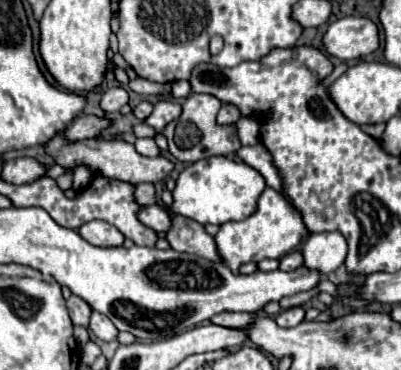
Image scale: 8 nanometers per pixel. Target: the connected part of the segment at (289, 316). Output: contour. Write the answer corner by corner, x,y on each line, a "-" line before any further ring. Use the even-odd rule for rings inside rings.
292,307
292,309
282,311
282,313
276,317
276,323
278,323
280,327
296,327
302,319
304,319
304,309

